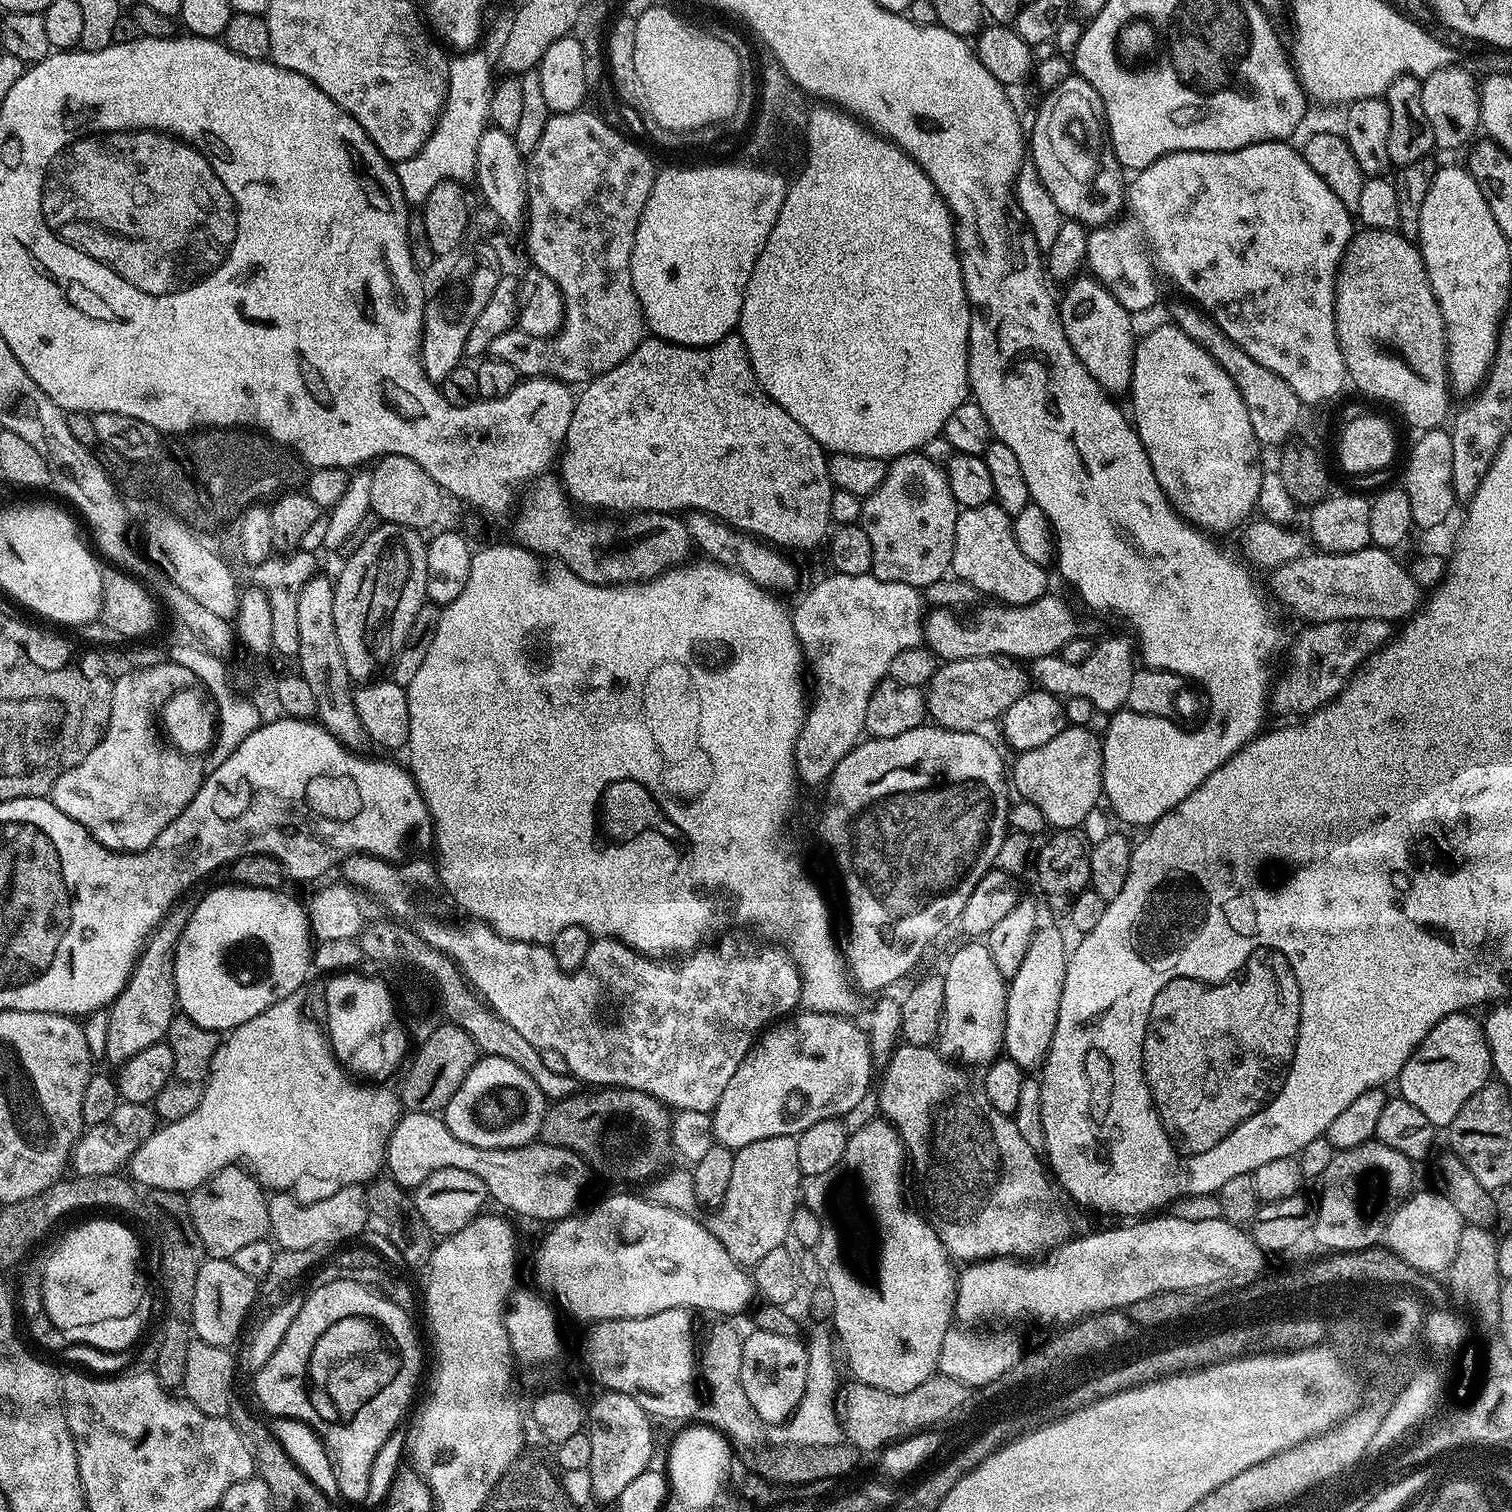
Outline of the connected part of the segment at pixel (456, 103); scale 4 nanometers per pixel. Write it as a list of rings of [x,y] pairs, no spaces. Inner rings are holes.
[[[468,50],[451,61],[444,108],[429,140],[413,157],[399,161],[394,171],[409,205],[423,205],[425,198],[443,180],[468,182],[476,170],[476,155],[484,129],[489,127],[488,97],[494,87],[492,64],[481,50]]]

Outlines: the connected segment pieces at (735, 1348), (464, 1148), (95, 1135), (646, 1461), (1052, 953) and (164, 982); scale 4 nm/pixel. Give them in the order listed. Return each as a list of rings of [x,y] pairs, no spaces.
[[[720,1324],[712,1334],[708,1346],[703,1347],[700,1364],[702,1367],[702,1380],[708,1383],[708,1400],[712,1403],[712,1416],[715,1427],[728,1438],[733,1445],[754,1444],[759,1445],[760,1428],[762,1421],[755,1412],[754,1406],[747,1400],[746,1390],[743,1389],[739,1378],[742,1368],[743,1344],[741,1333],[738,1334],[728,1324]]]
[[[405,1111],[388,1139],[387,1175],[401,1187],[414,1190],[426,1182],[430,1174],[443,1168],[478,1174],[493,1201],[497,1200],[504,1208],[513,1208],[520,1216],[547,1222],[565,1220],[581,1207],[580,1195],[588,1188],[590,1173],[588,1161],[571,1148],[543,1142],[523,1144],[517,1148],[470,1146],[470,1142],[454,1138],[437,1113]]]
[[[120,1102],[104,1122],[89,1127],[81,1135],[72,1151],[71,1167],[75,1175],[114,1175],[131,1161],[132,1155],[142,1146],[158,1127],[158,1117],[149,1105]]]
[[[601,1391],[601,1396],[593,1404],[587,1405],[588,1423],[586,1431],[590,1438],[591,1455],[587,1468],[590,1474],[590,1486],[597,1501],[614,1502],[622,1489],[638,1474],[645,1472],[652,1461],[652,1424],[653,1417],[648,1415],[630,1394]]]
[[[1037,927],[1030,950],[1026,950],[1022,966],[1018,966],[1018,974],[1010,977],[1003,1051],[1007,1059],[1013,1060],[1019,1068],[1039,1069],[1048,1059],[1054,1026],[1058,1022],[1058,1006],[1062,1002],[1062,986],[1066,982],[1069,955],[1069,949],[1064,949],[1064,936],[1058,929]]]
[[[207,879],[199,880],[183,892],[172,904],[164,920],[149,937],[137,957],[128,984],[114,999],[108,1010],[107,1048],[105,1057],[121,1064],[144,1050],[146,1046],[161,1043],[168,1035],[170,1022],[178,1010],[176,998],[177,944],[198,902],[210,890]]]

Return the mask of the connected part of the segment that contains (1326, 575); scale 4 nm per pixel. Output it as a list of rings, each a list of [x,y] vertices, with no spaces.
[[[1369,546],[1357,552],[1338,554],[1337,552],[1313,551],[1286,562],[1278,569],[1280,581],[1276,584],[1276,596],[1284,608],[1289,608],[1300,620],[1308,620],[1309,625],[1335,620],[1353,620],[1354,618],[1378,618],[1395,622],[1411,617],[1421,603],[1422,592],[1415,578],[1407,567],[1404,568],[1395,560],[1387,548]]]

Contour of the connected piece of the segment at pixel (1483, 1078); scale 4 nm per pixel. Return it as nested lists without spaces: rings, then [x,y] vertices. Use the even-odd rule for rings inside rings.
[[[1455,1012],[1442,1018],[1442,1022],[1422,1038],[1414,1054],[1410,1054],[1398,1077],[1399,1095],[1410,1102],[1410,1106],[1418,1106],[1438,1130],[1447,1129],[1454,1118],[1458,1118],[1458,1110],[1462,1110],[1468,1099],[1478,1094],[1478,1090],[1482,1090],[1494,1076],[1492,1048],[1484,1033],[1484,1025],[1472,1016],[1475,1015]]]

